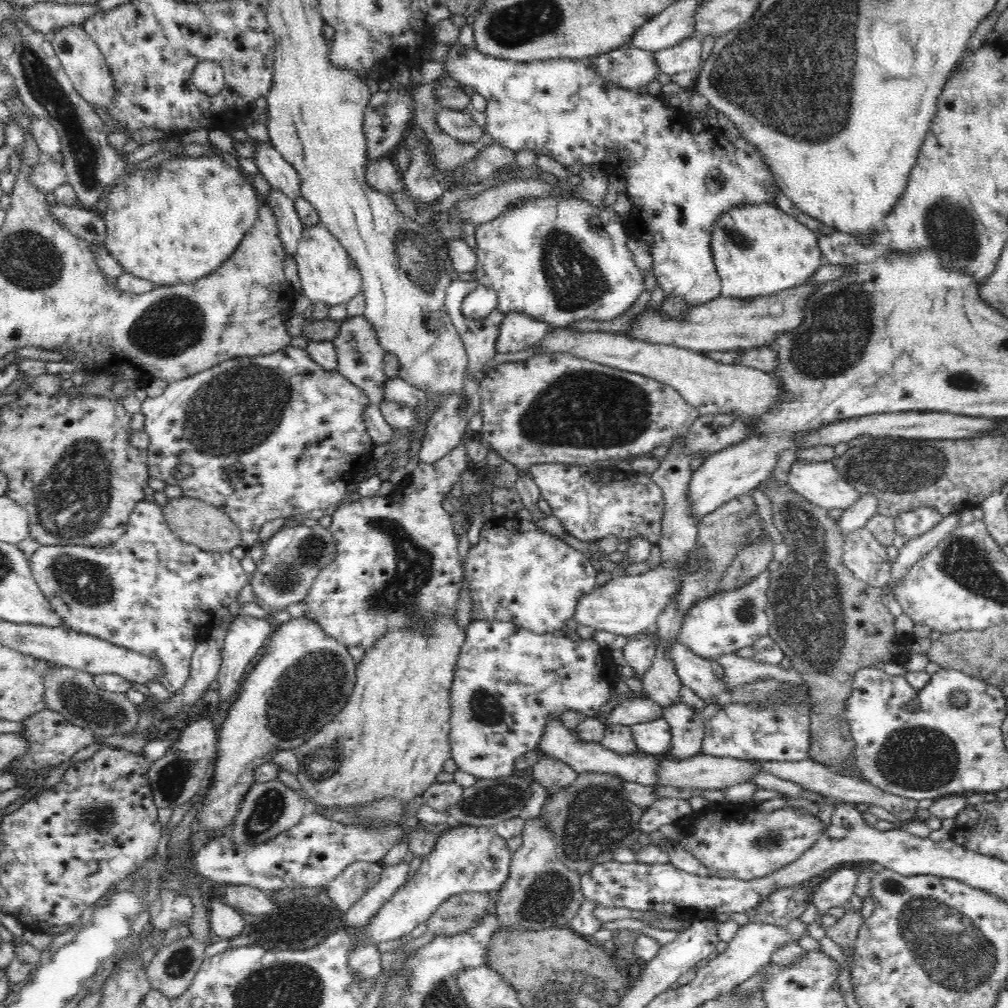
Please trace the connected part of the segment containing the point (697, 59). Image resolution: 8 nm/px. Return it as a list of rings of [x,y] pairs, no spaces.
[[[695,36],[688,38],[672,46],[656,52],[654,60],[660,74],[672,77],[682,72],[696,71],[701,62],[702,38]]]

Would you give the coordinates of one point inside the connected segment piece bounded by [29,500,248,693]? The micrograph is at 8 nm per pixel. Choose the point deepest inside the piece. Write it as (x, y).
(149, 592)

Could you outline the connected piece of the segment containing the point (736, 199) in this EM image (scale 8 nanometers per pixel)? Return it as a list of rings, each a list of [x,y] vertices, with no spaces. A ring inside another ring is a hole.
[[[454,42],[450,46],[448,58],[443,64],[445,65],[446,75],[447,78],[446,81],[455,79],[462,85],[463,89],[468,89],[472,92],[478,92],[478,94],[481,94],[484,96],[484,99],[488,101],[487,108],[486,108],[486,117],[488,122],[486,122],[485,126],[485,132],[490,134],[492,138],[495,140],[495,142],[503,147],[510,148],[510,150],[518,152],[519,150],[534,150],[539,151],[542,154],[546,154],[550,157],[552,157],[554,160],[558,161],[560,164],[562,164],[564,167],[570,166],[572,163],[579,162],[580,164],[587,164],[587,165],[593,165],[594,163],[602,163],[604,166],[613,170],[613,172],[619,172],[621,175],[624,175],[626,177],[627,186],[626,191],[628,193],[628,196],[632,199],[632,208],[630,210],[630,214],[628,215],[629,220],[629,227],[632,231],[632,234],[635,235],[636,238],[640,239],[641,241],[644,241],[651,250],[652,258],[653,258],[653,271],[656,277],[657,286],[660,286],[662,288],[662,292],[664,292],[665,296],[681,296],[682,300],[684,302],[687,302],[689,306],[696,306],[698,304],[706,304],[709,300],[714,300],[715,298],[718,298],[718,296],[721,295],[721,280],[718,276],[718,271],[716,270],[716,265],[714,264],[714,257],[712,254],[712,245],[710,245],[710,240],[712,240],[712,226],[714,226],[714,223],[724,212],[728,212],[728,208],[734,208],[734,206],[740,206],[740,204],[762,204],[764,202],[768,203],[776,203],[776,192],[778,192],[779,187],[776,185],[775,179],[773,178],[773,173],[771,172],[771,169],[768,167],[768,163],[764,161],[764,157],[762,157],[762,153],[760,153],[760,149],[754,145],[754,143],[746,140],[746,138],[742,137],[742,135],[738,135],[735,139],[735,141],[724,143],[722,141],[722,138],[719,134],[719,132],[715,129],[706,128],[704,131],[700,132],[699,134],[692,134],[690,133],[688,129],[688,119],[689,114],[684,113],[682,110],[673,108],[672,106],[666,105],[660,101],[659,96],[657,95],[650,95],[649,93],[640,95],[638,91],[632,91],[628,90],[626,88],[615,88],[614,85],[611,83],[606,83],[602,77],[596,75],[596,69],[592,67],[592,63],[590,63],[590,58],[586,59],[550,59],[550,60],[533,60],[533,62],[528,63],[516,63],[509,60],[502,60],[502,59],[494,59],[488,56],[485,56],[482,54],[482,52],[479,52],[476,48],[468,49],[466,47],[462,47],[460,45],[460,42]]]

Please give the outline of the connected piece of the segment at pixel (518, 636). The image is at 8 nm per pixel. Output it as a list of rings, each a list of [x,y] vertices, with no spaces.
[[[478,620],[472,621],[465,634],[465,641],[460,648],[459,658],[456,662],[456,672],[451,686],[451,717],[450,732],[448,740],[451,746],[451,757],[457,764],[457,770],[469,772],[472,776],[479,779],[498,779],[507,777],[515,773],[515,760],[524,753],[537,749],[541,736],[543,735],[545,724],[550,717],[560,717],[563,712],[573,710],[581,712],[587,717],[594,717],[601,706],[604,706],[610,699],[610,687],[612,684],[604,682],[604,678],[614,678],[615,666],[609,668],[613,663],[609,649],[602,648],[595,640],[582,639],[575,635],[566,635],[564,633],[536,633],[526,630],[521,626],[516,626],[513,622],[502,622],[498,620]]]

